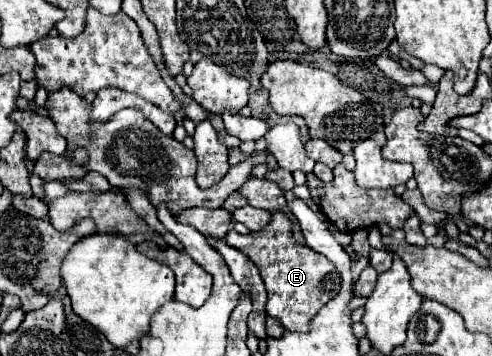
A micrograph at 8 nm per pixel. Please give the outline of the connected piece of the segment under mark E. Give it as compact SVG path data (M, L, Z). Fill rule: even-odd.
M272 212L272 218L268 226L264 226L264 230L250 234L238 234L232 230L226 234L224 240L232 248L246 254L258 266L260 276L268 290L266 314L276 318L286 330L296 330L296 332L308 330L308 324L316 316L316 312L340 290L340 276L334 270L334 266L318 252L294 240L290 220L282 212ZM332 272L334 272L334 284L324 284L324 278Z

